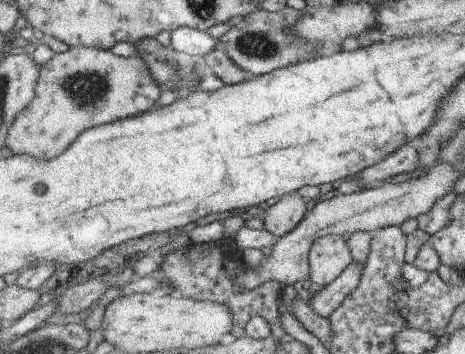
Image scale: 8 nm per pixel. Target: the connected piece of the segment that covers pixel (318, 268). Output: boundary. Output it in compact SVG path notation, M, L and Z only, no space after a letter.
M341 235L319 238L311 246L309 276L315 288L335 282L353 263L353 256Z

